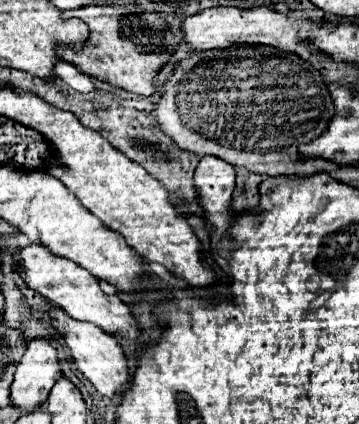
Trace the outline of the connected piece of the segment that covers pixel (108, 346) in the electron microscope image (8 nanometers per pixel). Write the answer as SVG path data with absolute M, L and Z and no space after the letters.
M58 306L52 308L50 312L52 324L58 330L60 336L66 338L66 344L70 346L72 360L76 362L76 368L92 382L92 386L106 398L114 398L114 394L122 388L128 386L130 382L130 372L128 372L128 356L124 354L122 346L106 332L96 328L94 324L72 320L68 314L64 314Z

